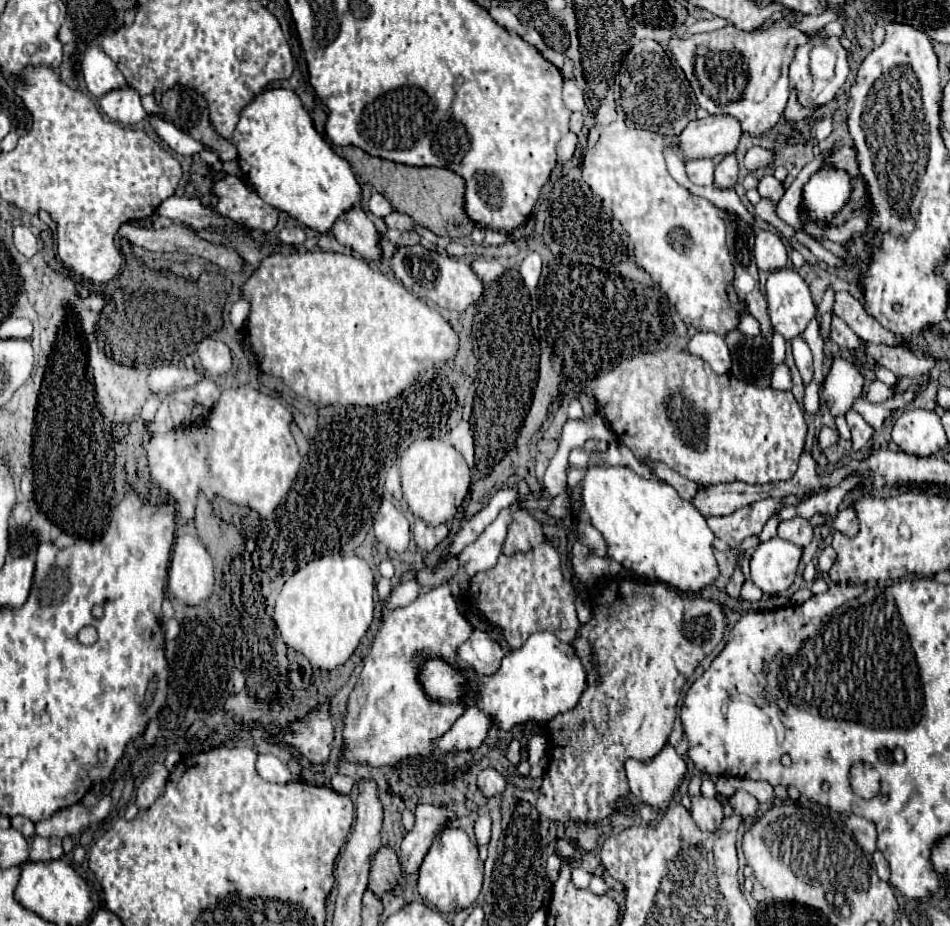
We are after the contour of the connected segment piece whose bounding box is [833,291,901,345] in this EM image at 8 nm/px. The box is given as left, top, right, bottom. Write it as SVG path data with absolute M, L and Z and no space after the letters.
M835 291L833 313L841 317L863 341L869 343L883 343L883 345L901 345L901 337L883 329L873 317L869 317L863 305L849 293L849 291Z

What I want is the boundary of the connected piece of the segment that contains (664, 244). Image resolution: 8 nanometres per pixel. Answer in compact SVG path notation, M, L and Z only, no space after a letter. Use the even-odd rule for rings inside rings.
M615 121L611 125L597 125L593 135L589 137L585 157L581 163L582 177L590 189L603 201L611 201L611 211L617 221L621 221L627 231L635 259L641 269L645 269L665 291L669 301L677 307L681 319L699 331L715 331L717 335L725 335L735 329L739 317L745 315L743 303L737 299L731 283L733 283L733 265L729 261L727 251L727 227L731 219L737 219L729 209L715 207L705 197L693 195L685 187L681 187L667 171L663 151L667 147L675 147L679 151L679 141L671 143L659 133L645 129L629 129L623 121Z

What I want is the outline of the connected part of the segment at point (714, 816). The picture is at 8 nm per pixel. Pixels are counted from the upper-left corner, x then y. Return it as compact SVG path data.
M693 795L691 797L691 815L699 829L703 831L715 831L723 821L723 807L719 799L709 799L705 795Z

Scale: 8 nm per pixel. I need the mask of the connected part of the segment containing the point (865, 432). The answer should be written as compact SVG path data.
M853 409L845 413L845 418L851 435L853 435L853 437L851 437L851 439L853 439L853 449L855 449L855 451L861 451L861 449L871 441L873 429L871 429L871 425L867 425L865 419L863 419L859 413L855 413Z

